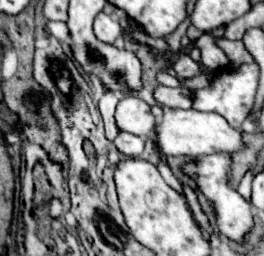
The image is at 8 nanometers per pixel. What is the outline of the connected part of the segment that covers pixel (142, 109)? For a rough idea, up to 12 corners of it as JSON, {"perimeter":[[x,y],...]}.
{"perimeter":[[130,94],[118,102],[118,130],[148,136],[150,106]]}

